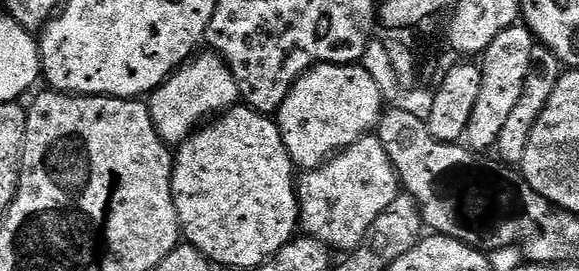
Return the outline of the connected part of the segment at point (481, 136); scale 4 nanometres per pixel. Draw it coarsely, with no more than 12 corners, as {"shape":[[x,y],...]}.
{"shape":[[506,28],[482,56],[466,142],[491,151],[526,88],[536,35]]}

